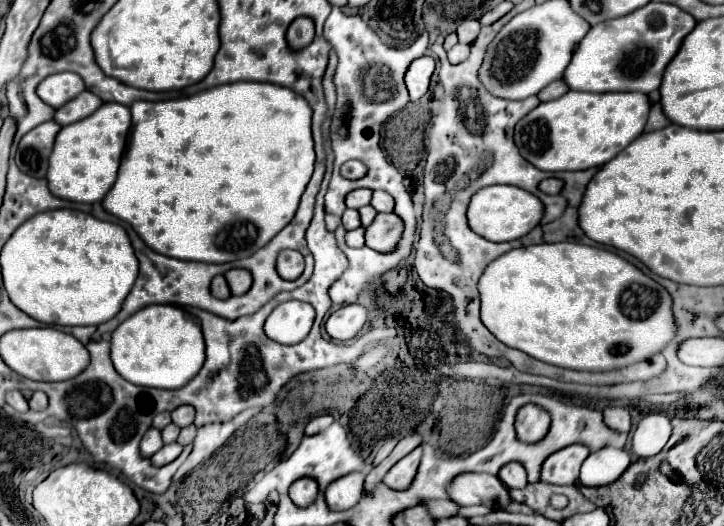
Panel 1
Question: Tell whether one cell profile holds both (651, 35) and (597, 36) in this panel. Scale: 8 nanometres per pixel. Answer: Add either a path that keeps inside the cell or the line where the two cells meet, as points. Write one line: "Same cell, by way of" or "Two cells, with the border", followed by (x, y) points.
Same cell, by way of (624, 47)

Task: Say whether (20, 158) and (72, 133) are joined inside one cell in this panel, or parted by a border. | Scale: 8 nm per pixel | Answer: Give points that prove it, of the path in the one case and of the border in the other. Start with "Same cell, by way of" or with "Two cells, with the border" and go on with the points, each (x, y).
Two cells, with the border (46, 178), (49, 156), (53, 151), (55, 138), (62, 127)

